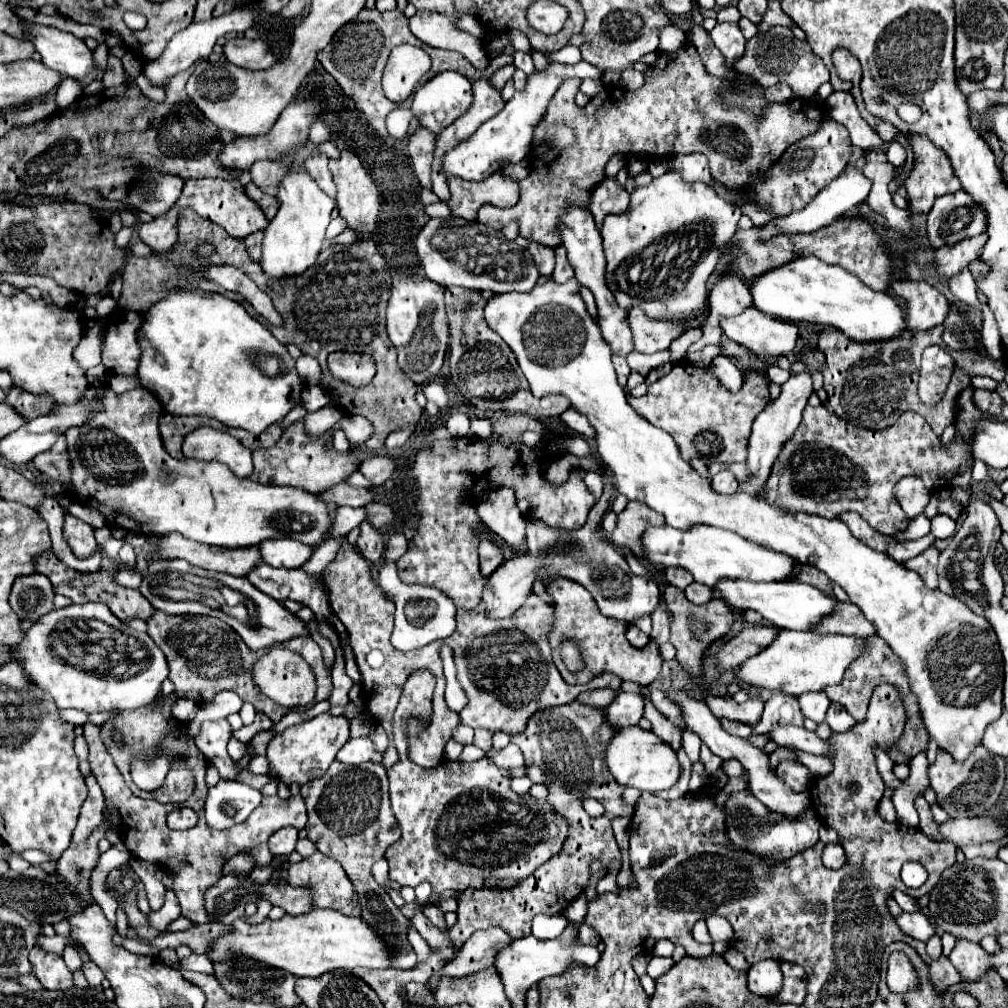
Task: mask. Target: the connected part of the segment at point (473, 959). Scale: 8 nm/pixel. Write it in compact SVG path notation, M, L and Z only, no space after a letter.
M497 927L473 933L473 937L467 939L467 943L461 947L457 957L453 961L449 961L437 975L433 975L429 979L431 989L433 991L437 989L439 979L443 975L457 979L457 977L465 977L465 975L491 967L493 953L497 953L497 949L501 949L501 945L505 945L505 941L511 941L511 937L503 929L497 929Z

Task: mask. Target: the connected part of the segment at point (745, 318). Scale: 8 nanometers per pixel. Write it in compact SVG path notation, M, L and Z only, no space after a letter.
M747 307L745 313L737 315L737 317L721 317L721 329L737 343L741 345L749 345L749 349L753 349L755 353L765 353L765 357L781 357L793 351L795 341L799 337L799 327L795 323L787 323L775 317L769 317L765 313L761 313L755 307Z

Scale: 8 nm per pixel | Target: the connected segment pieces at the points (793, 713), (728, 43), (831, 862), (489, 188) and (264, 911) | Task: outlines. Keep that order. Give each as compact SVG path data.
M773 693L767 703L761 721L755 725L753 733L761 735L777 725L803 725L803 715L799 711L797 699L787 693Z
M717 23L711 29L709 37L715 47L725 55L725 61L729 65L733 65L733 61L745 51L745 37L737 23Z
M825 845L823 863L829 869L841 869L847 863L847 853L841 845Z
M493 173L485 181L447 181L451 189L449 207L451 213L473 221L477 217L477 209L485 203L497 207L513 207L519 199L519 185L511 179L501 177L501 173Z
M261 899L261 901L259 901L258 903L258 911L256 912L256 914L248 917L247 919L245 919L245 921L247 921L247 923L251 925L261 923L264 919L268 917L271 908L271 903L269 903L265 899Z

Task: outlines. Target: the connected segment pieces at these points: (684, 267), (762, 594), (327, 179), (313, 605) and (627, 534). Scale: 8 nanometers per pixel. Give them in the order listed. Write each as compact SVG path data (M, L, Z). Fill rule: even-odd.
M665 173L649 187L635 187L627 211L605 217L601 227L607 257L605 279L617 305L639 307L655 321L707 321L707 281L717 267L717 245L733 237L741 215L741 209L717 197L713 187L685 183L677 173ZM675 239L677 255L671 259Z
M723 577L717 581L715 591L721 595L721 599L731 605L737 611L753 609L763 615L763 619L771 625L777 625L779 629L797 629L807 631L811 625L815 625L823 615L829 615L835 611L837 601L829 599L829 595L821 593L817 587L797 581L749 581L749 579L729 579Z
M313 155L309 157L309 161L305 163L305 167L309 169L309 175L313 179L317 179L319 187L329 195L329 197L337 197L337 189L335 189L335 183L333 183L333 177L331 177L331 171L327 167L327 157L325 155Z
M259 563L249 571L247 579L259 591L267 593L269 597L281 603L285 599L293 599L307 605L319 619L331 617L327 593L321 589L319 577L309 577L301 569L277 569Z
M629 501L617 517L617 527L611 533L611 541L617 547L629 547L637 557L641 557L641 533L655 523L665 521L643 501Z

